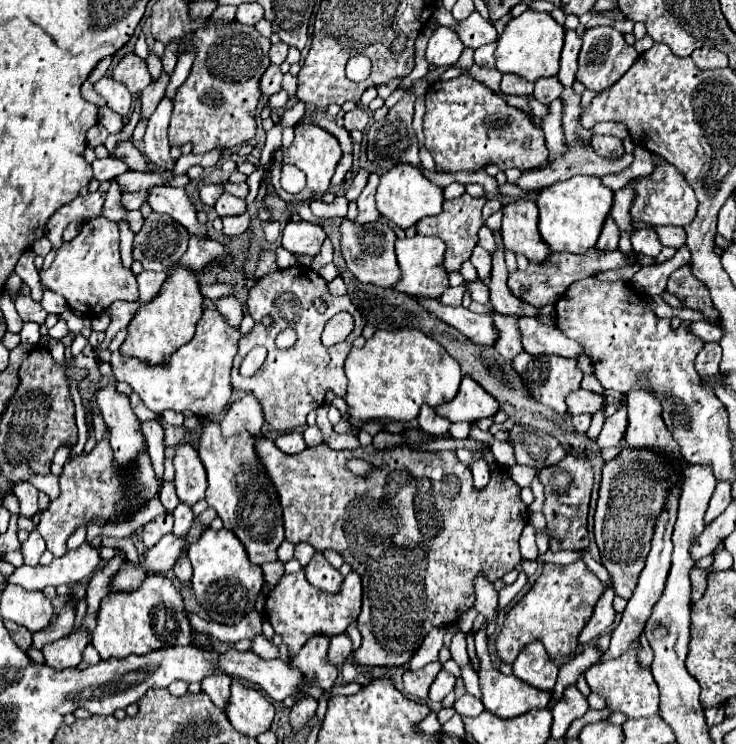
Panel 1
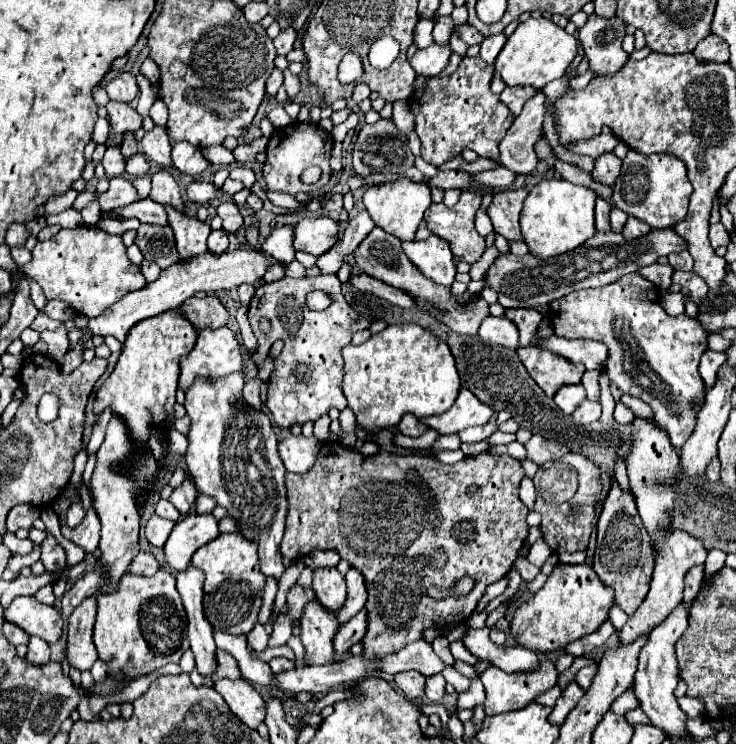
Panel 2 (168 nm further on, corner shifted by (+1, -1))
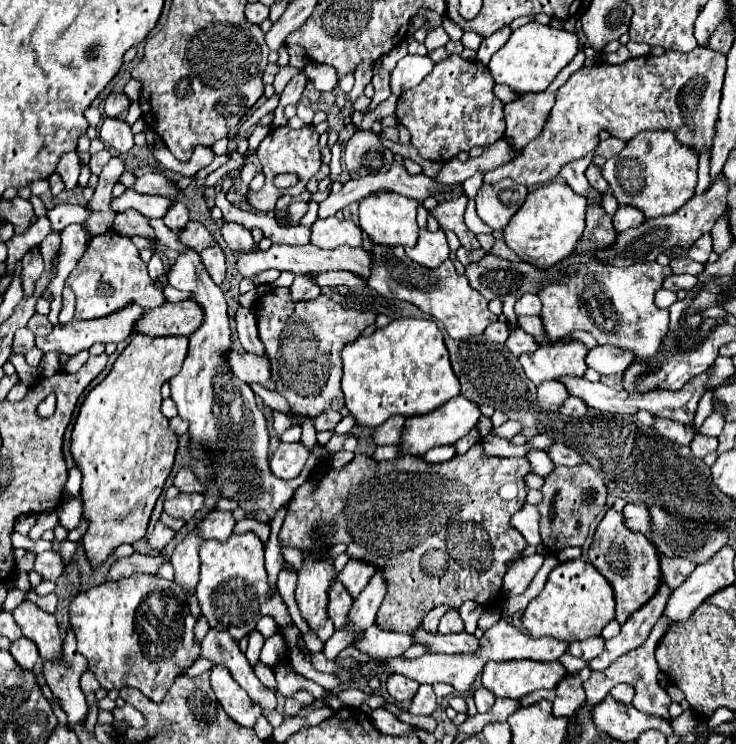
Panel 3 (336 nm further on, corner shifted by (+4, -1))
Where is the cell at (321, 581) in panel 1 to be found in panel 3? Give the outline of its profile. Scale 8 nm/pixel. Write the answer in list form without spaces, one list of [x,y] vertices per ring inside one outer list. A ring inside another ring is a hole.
[[[337,579],[329,591],[329,609],[327,609],[329,619],[333,621],[335,629],[345,629],[351,605],[353,605],[353,597],[347,593],[347,589]]]

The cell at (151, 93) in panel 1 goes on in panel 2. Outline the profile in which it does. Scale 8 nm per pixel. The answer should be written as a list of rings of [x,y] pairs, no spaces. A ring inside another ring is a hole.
[[[124,133],[124,141],[122,141],[122,153],[124,153],[124,157],[128,159],[136,151],[138,151],[138,141],[136,141],[134,133]]]

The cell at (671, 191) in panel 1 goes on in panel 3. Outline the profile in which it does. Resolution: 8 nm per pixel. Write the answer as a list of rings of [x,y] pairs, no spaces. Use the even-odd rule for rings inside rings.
[[[667,129],[657,133],[639,133],[629,139],[617,155],[605,161],[601,169],[619,205],[635,205],[647,219],[671,215],[695,195],[697,153],[693,153],[693,149],[685,149],[685,145],[681,145]]]

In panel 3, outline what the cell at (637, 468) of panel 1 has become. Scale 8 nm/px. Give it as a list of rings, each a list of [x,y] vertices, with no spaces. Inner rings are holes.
[[[609,509],[603,521],[599,523],[593,543],[591,543],[591,563],[599,569],[599,573],[611,583],[617,601],[617,621],[623,625],[629,615],[641,609],[659,589],[661,571],[659,571],[659,555],[651,541],[637,531],[631,531],[623,523],[623,515]]]

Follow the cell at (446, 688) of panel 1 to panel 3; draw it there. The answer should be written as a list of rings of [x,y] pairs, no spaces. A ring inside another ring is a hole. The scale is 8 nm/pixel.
[[[421,685],[417,695],[411,699],[411,705],[409,705],[409,713],[413,715],[431,715],[437,707],[437,697],[433,693],[433,687],[431,685]]]

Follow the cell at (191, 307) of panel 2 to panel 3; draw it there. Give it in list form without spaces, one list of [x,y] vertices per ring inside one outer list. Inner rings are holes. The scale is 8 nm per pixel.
[[[179,301],[179,303],[165,303],[157,309],[145,309],[143,315],[133,325],[135,333],[153,335],[153,337],[167,337],[167,335],[189,335],[199,329],[203,321],[201,307],[195,301]]]

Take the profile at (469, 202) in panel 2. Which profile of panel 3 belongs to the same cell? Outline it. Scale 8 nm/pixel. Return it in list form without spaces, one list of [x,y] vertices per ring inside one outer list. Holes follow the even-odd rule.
[[[459,195],[451,201],[439,203],[433,211],[429,211],[441,225],[441,229],[451,229],[459,237],[461,245],[465,249],[479,249],[479,241],[475,239],[475,233],[471,233],[463,221],[463,213],[467,209],[467,197]]]

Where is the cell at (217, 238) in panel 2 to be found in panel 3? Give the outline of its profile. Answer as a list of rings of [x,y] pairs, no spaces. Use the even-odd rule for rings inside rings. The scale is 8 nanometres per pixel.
[[[215,245],[215,247],[209,247],[209,249],[201,251],[201,261],[203,261],[209,277],[217,285],[221,285],[223,279],[225,279],[225,255],[223,255],[221,247]]]

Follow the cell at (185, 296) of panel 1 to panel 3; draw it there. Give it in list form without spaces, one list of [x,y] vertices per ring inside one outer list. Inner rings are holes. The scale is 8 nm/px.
[[[135,333],[131,343],[113,363],[109,375],[97,387],[93,387],[81,403],[75,427],[71,431],[71,455],[83,475],[81,499],[87,531],[81,537],[81,545],[91,567],[99,567],[103,561],[107,561],[107,557],[113,555],[119,545],[133,545],[145,537],[149,517],[171,473],[177,449],[177,435],[169,427],[169,419],[161,413],[161,385],[181,371],[187,343],[187,337],[149,337]]]

